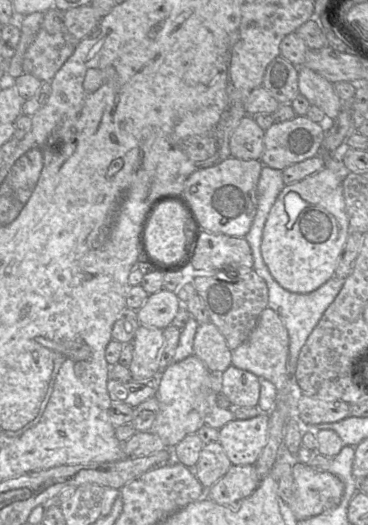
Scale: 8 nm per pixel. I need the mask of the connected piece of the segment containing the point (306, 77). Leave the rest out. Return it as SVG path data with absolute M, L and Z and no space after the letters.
M306 66L298 67L298 90L311 105L323 110L334 120L343 107L343 101L335 92L334 84Z

